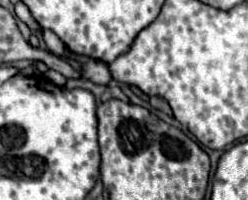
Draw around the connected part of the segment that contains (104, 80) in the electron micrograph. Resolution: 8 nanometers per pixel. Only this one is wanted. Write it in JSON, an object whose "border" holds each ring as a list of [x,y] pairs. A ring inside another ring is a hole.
{"border":[[[87,61],[81,69],[79,69],[79,73],[83,75],[83,77],[89,77],[89,79],[93,79],[95,83],[99,83],[99,77],[101,77],[101,85],[107,85],[109,81],[111,81],[111,75],[109,75],[109,69],[107,69],[107,65],[103,65],[101,61]]]}

